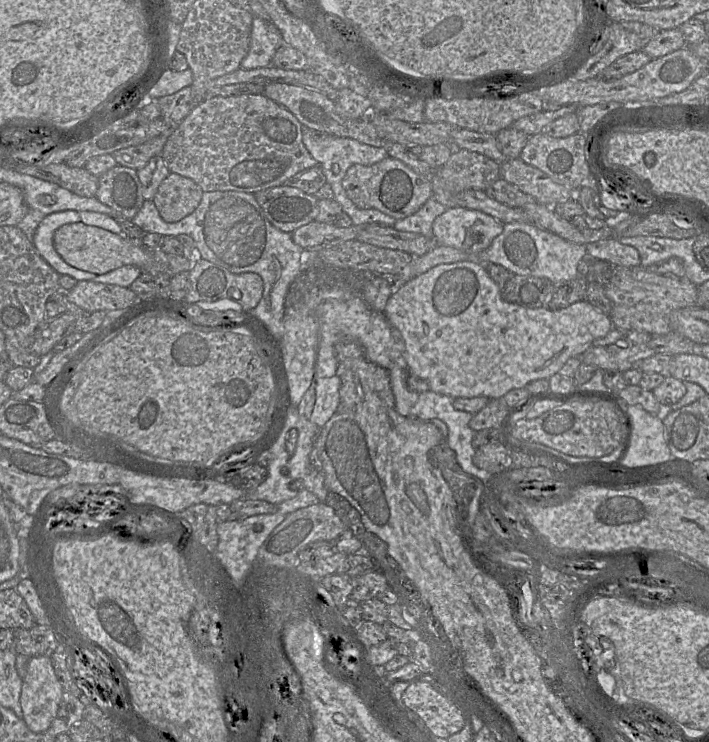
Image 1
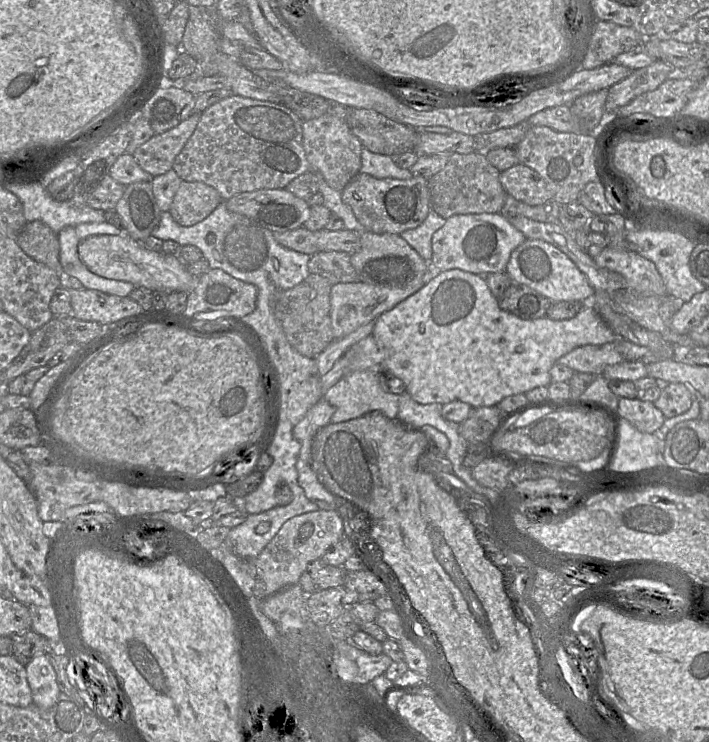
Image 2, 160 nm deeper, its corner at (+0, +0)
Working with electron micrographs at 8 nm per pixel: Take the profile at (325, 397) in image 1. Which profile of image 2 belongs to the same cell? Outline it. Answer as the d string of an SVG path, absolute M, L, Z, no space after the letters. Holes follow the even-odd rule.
M366 370L355 371L343 376L325 392L323 399L335 408L330 423L339 423L359 418L371 412L379 412L389 419L397 419L399 396L389 392L385 383L385 375L382 372Z

